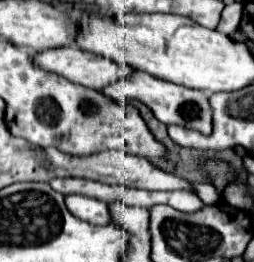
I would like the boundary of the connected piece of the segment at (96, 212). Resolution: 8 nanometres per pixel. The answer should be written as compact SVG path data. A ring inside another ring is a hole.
M68 195L66 197L66 207L76 215L78 219L92 223L92 225L108 225L110 223L110 211L108 203L84 197L84 195Z

